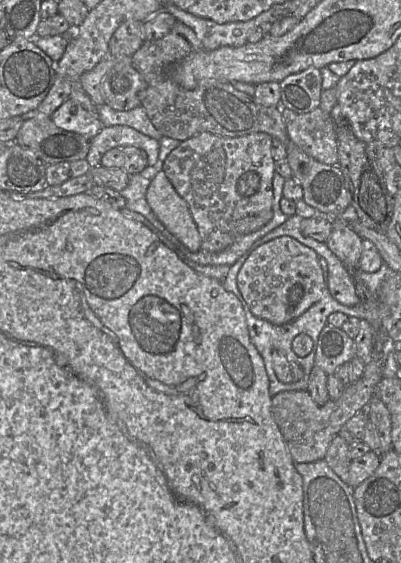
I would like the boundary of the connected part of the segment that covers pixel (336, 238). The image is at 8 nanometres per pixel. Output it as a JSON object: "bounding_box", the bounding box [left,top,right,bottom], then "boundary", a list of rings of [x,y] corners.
{"bounding_box":[326,220,363,270],"boundary":[[[333,220],[333,230],[326,241],[328,248],[350,270],[357,270],[362,253],[363,239],[345,220]]]}

